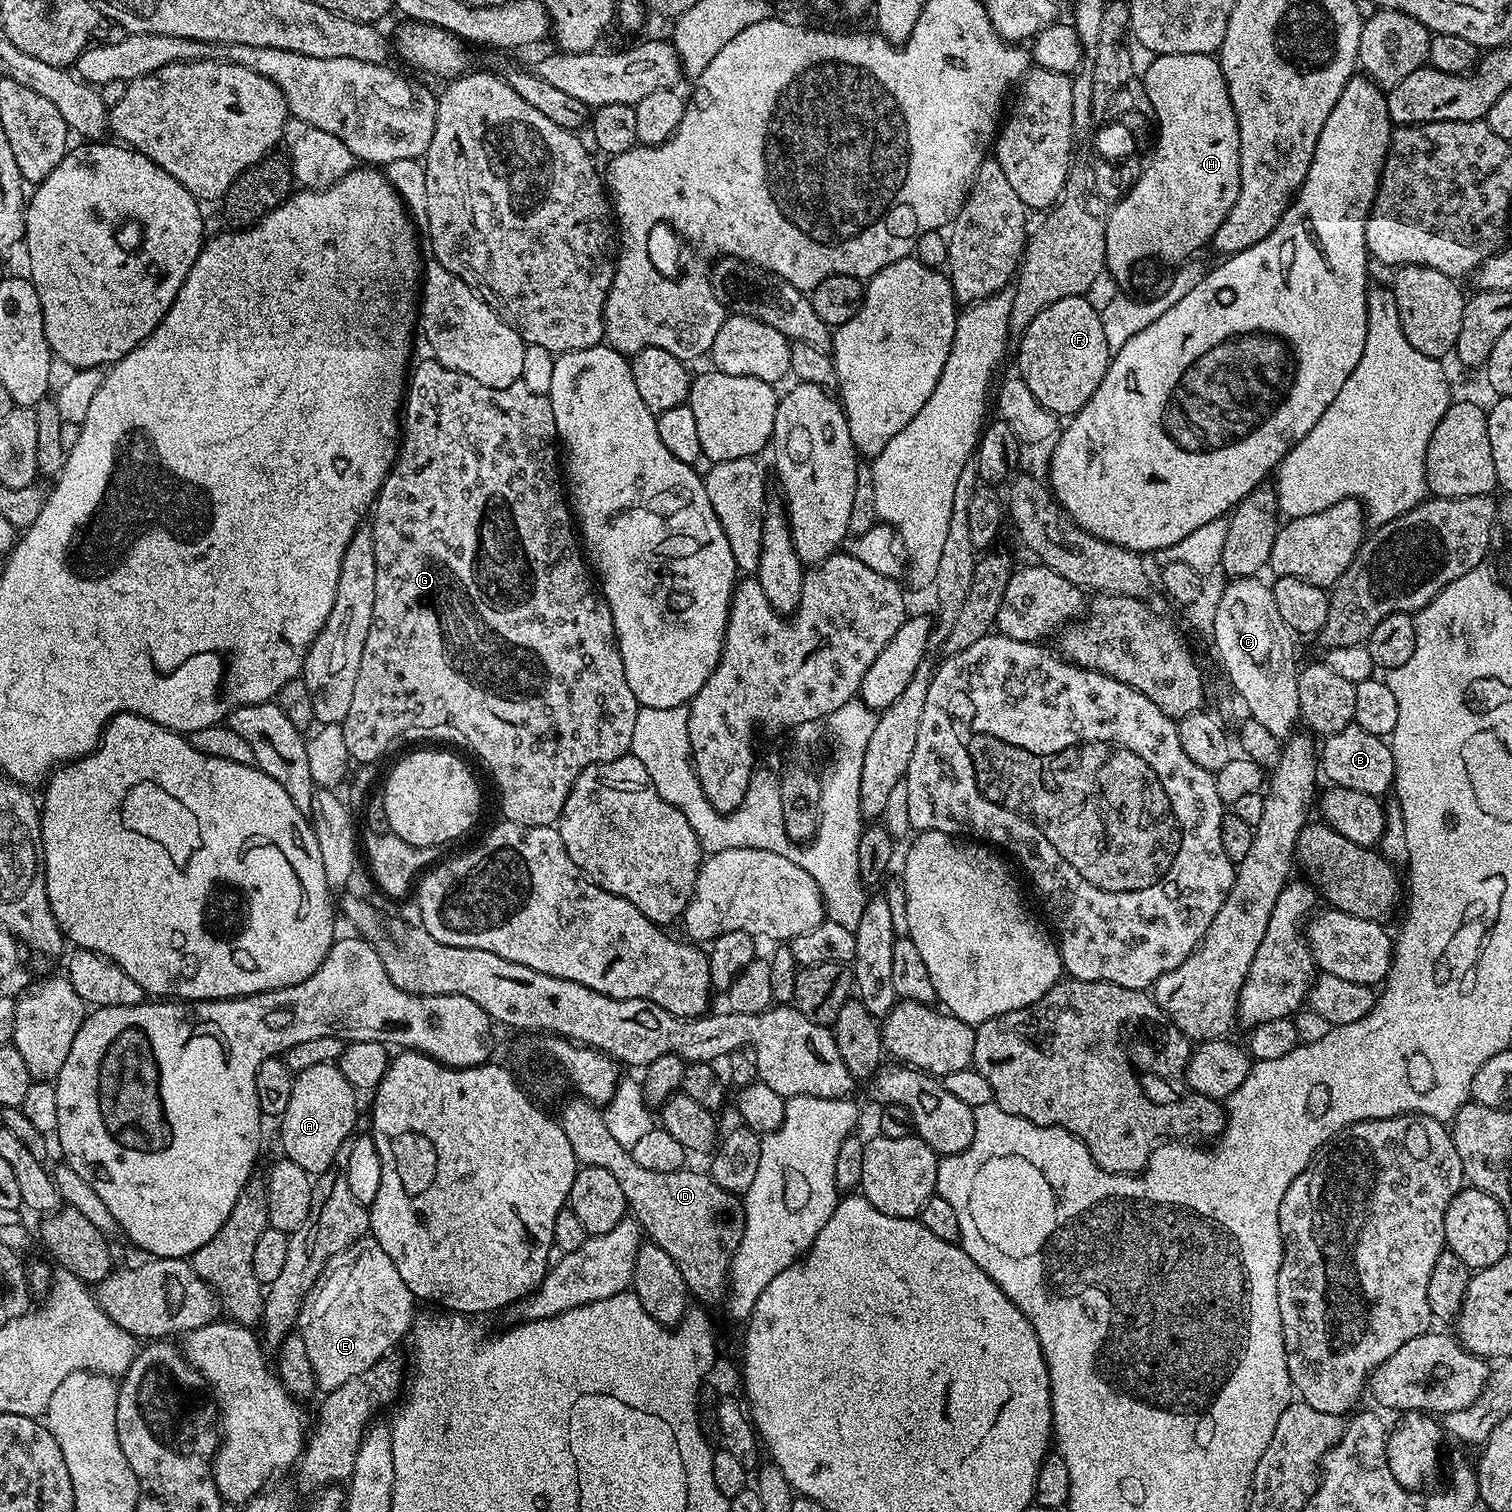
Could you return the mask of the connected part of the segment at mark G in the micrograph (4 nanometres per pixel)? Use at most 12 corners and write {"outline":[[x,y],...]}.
{"outline":[[411,369],[350,756],[552,826],[640,703],[554,410]]}

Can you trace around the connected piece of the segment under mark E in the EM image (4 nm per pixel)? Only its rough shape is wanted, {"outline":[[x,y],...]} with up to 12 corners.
{"outline":[[371,1235],[334,1254],[296,1319],[317,1389],[409,1335],[418,1301]]}

